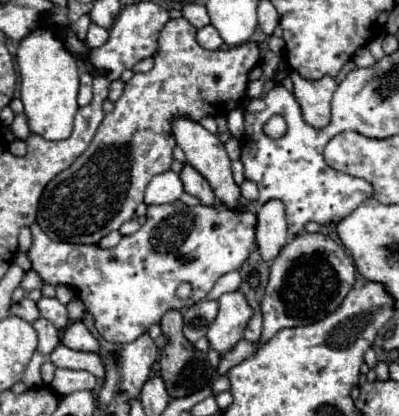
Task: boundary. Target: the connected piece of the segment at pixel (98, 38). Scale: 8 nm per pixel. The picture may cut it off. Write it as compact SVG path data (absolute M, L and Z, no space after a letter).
M90 24L90 30L88 30L88 34L86 34L86 42L88 42L90 48L98 48L98 46L106 44L106 42L108 42L108 30Z

